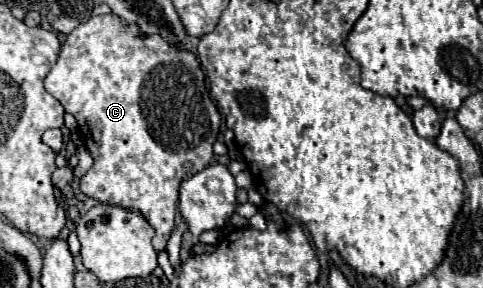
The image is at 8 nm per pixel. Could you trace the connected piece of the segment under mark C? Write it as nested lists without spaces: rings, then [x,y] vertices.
[[[92,16],[66,36],[58,62],[48,72],[44,86],[64,110],[76,118],[78,136],[94,158],[94,166],[80,178],[80,190],[100,204],[114,204],[140,212],[156,230],[152,246],[164,250],[174,230],[180,184],[208,166],[212,144],[218,138],[222,122],[194,54],[168,46],[160,36],[140,38],[138,28],[122,26],[118,16]]]

